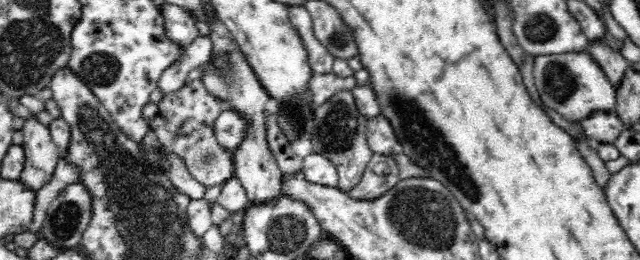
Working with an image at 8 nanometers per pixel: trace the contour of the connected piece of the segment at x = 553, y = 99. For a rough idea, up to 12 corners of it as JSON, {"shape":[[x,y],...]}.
{"shape":[[587,52],[539,56],[542,105],[568,122],[615,109]]}

